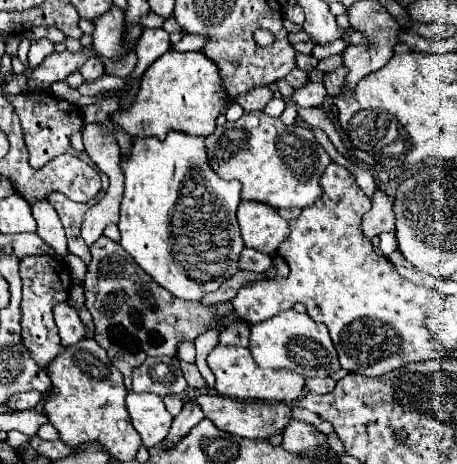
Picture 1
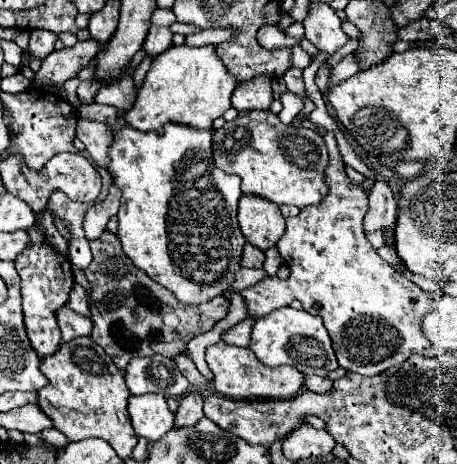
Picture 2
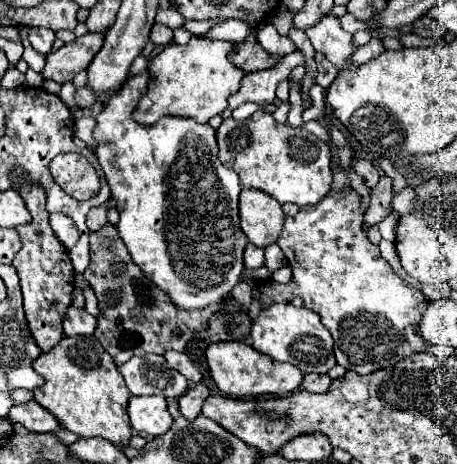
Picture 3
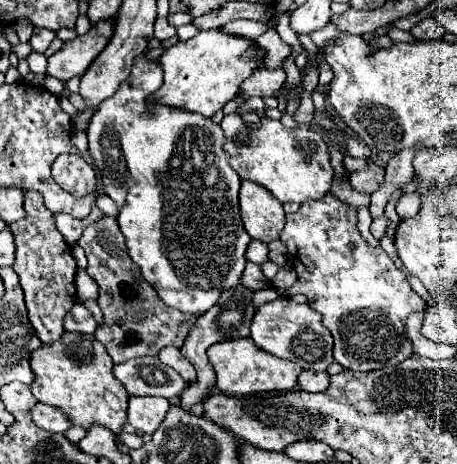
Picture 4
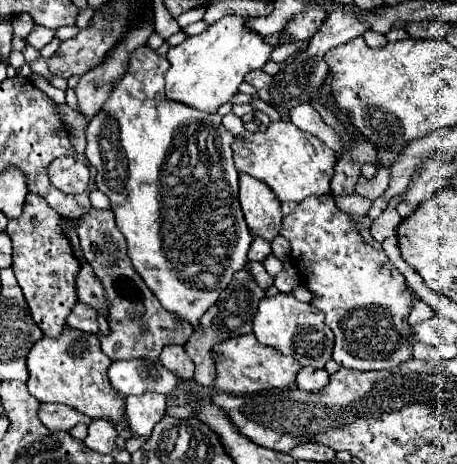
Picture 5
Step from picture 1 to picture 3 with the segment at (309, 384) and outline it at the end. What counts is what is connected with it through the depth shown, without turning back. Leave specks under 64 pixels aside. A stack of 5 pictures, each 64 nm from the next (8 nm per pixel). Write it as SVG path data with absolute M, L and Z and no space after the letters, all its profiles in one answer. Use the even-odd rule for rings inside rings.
M306 374L302 388L308 392L326 392L330 388L330 376L328 374Z

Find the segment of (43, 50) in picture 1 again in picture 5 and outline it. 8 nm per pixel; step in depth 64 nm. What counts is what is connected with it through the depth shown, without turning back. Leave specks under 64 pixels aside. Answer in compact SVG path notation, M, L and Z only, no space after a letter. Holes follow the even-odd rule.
M34 26L32 34L26 38L28 44L32 44L36 50L42 50L52 38L56 36L54 30L48 30L48 28L40 28L40 26Z

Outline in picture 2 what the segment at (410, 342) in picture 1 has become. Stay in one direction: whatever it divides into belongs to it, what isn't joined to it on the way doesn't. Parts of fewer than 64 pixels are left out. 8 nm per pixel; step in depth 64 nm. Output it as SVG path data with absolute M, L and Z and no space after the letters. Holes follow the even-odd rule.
M320 52L303 70L303 79L305 92L315 104L308 120L327 130L324 142L330 152L330 164L326 168L330 190L320 204L306 206L296 218L286 220L286 234L276 248L290 266L288 280L260 280L252 288L240 290L240 296L246 302L248 316L254 320L290 306L292 300L300 300L304 310L324 320L340 366L362 376L376 376L402 364L412 354L434 356L432 344L422 332L422 318L432 310L436 294L418 288L384 262L362 230L362 218L368 212L368 196L346 174L334 140L337 125L328 114L322 92L315 84L315 75L327 58Z

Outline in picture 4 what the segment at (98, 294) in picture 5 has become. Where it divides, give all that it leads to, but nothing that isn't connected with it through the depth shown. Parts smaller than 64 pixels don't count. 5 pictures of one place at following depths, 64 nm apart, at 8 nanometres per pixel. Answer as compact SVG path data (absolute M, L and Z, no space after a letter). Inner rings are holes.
M86 270L76 272L76 294L80 300L98 298L98 286L92 282L92 278L86 274Z

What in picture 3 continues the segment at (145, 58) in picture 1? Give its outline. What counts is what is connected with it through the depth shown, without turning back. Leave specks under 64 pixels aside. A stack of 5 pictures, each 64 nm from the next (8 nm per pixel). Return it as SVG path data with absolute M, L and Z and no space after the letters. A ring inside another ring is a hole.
M154 24L152 26L152 32L150 32L150 42L154 46L166 46L172 42L172 36L174 36L174 30L168 28L168 26L162 26L162 24Z

